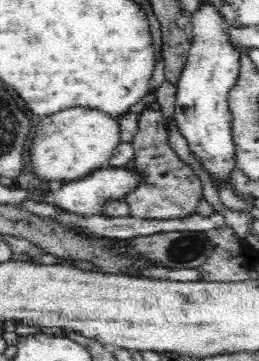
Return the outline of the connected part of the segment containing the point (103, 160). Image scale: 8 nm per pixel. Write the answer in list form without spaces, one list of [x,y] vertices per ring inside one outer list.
[[[68,107],[44,117],[39,123],[35,126],[29,159],[34,175],[52,186],[82,179],[92,171],[107,167],[108,160],[121,142],[118,118],[106,115],[99,109]]]

